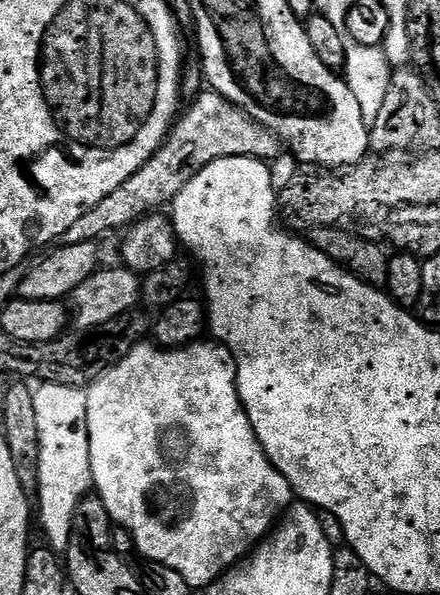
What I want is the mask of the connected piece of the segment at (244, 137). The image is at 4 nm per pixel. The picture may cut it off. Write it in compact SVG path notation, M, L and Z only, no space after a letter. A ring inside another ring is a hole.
M202 91L193 98L190 110L183 112L175 120L169 137L154 152L154 157L132 175L112 195L100 199L92 211L80 215L68 231L60 238L62 245L75 245L85 241L97 242L98 237L110 233L113 229L125 230L141 217L149 213L165 210L173 202L176 194L208 163L216 159L232 159L233 157L251 157L257 161L274 163L284 153L284 143L268 127L256 123L252 115L248 115L240 107L236 107L224 95L213 91Z

